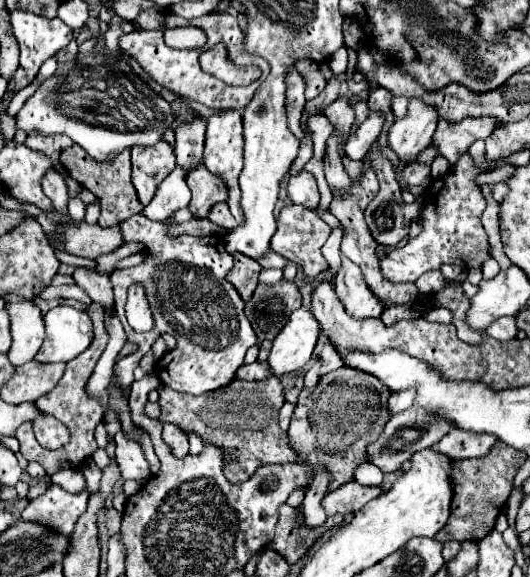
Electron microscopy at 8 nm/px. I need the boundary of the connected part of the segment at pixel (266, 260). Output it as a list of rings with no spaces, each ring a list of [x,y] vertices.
[[[267,252],[267,254],[263,254],[261,258],[257,258],[257,262],[263,266],[263,268],[283,268],[285,264],[287,264],[287,260],[281,260],[281,258],[277,258],[273,252]]]

